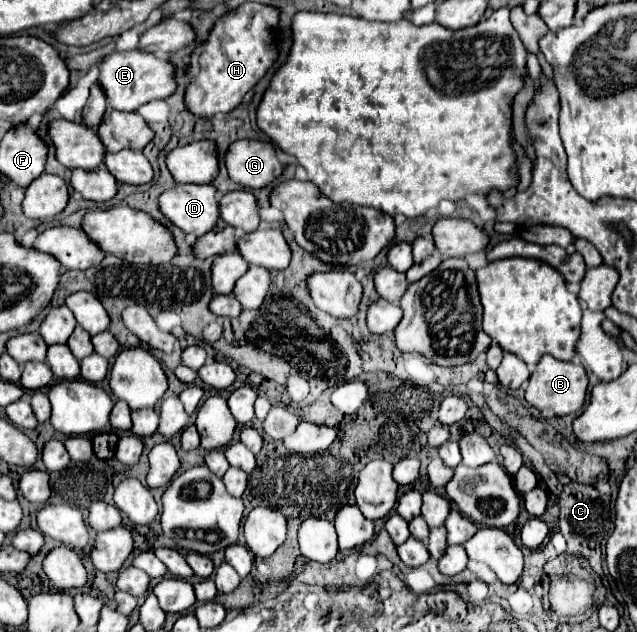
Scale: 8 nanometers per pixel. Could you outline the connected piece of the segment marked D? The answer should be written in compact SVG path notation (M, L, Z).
M176 185L160 195L162 213L186 235L202 237L220 221L214 185Z

